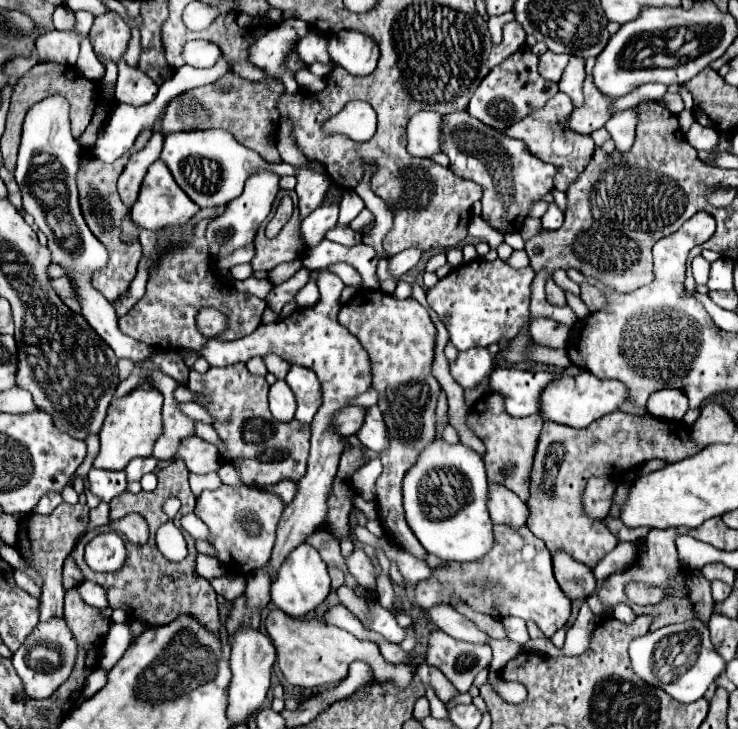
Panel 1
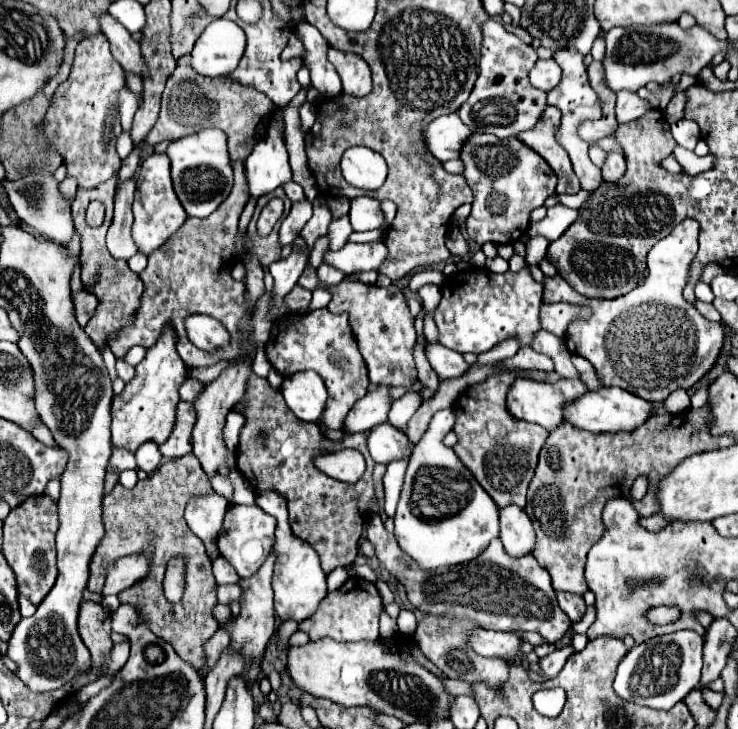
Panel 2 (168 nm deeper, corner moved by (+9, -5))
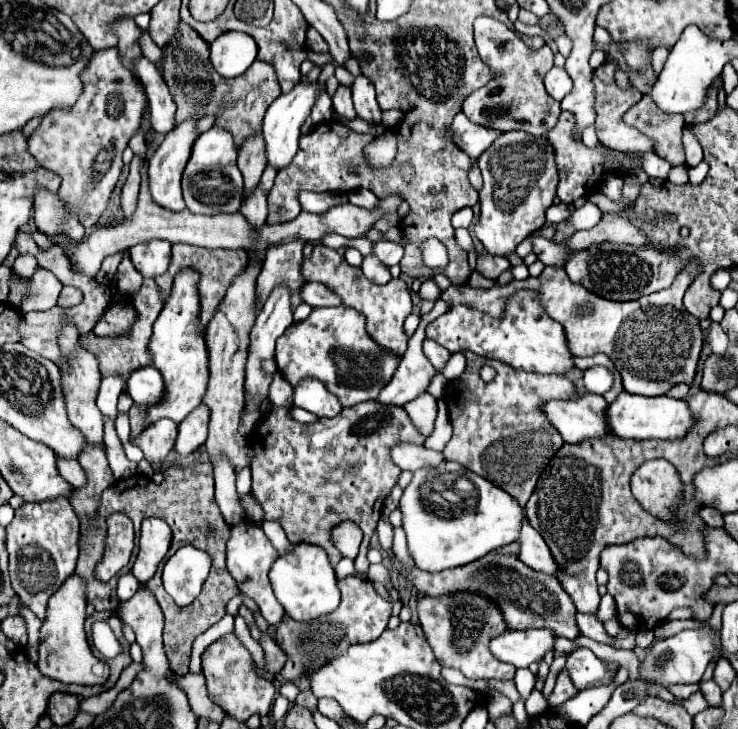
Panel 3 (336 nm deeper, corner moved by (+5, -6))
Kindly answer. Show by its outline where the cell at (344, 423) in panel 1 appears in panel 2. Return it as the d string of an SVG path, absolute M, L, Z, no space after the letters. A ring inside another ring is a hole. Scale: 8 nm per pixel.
M379 385L367 391L367 395L353 405L345 419L345 433L363 433L383 421L387 421L391 401L389 387Z

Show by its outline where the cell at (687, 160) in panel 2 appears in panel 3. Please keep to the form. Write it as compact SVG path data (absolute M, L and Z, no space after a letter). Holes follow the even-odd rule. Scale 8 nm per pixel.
M675 166L675 168L671 168L667 180L673 182L673 184L687 184L687 180L689 180L687 166Z

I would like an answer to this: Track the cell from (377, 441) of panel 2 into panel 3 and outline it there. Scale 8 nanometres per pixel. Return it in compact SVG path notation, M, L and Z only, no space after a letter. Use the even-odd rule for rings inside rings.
M397 444L391 450L391 458L401 470L409 470L409 472L415 472L427 466L439 466L439 462L445 460L441 452L427 450L425 446L415 446L415 444Z

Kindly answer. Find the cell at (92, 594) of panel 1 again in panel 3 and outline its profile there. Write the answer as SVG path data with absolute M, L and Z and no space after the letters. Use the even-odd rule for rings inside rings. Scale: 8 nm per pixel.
M145 518L143 520L143 536L139 540L139 556L133 564L133 576L145 584L153 578L157 564L163 560L171 544L171 528L159 518Z

